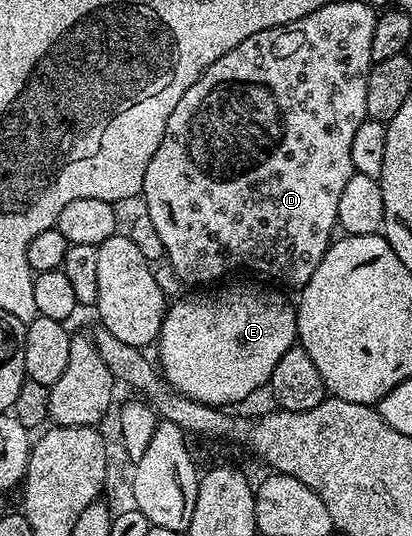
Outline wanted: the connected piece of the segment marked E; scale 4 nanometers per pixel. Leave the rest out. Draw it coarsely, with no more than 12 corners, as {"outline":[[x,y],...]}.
{"outline":[[233,284],[166,307],[165,383],[233,406],[298,343],[283,293]]}

